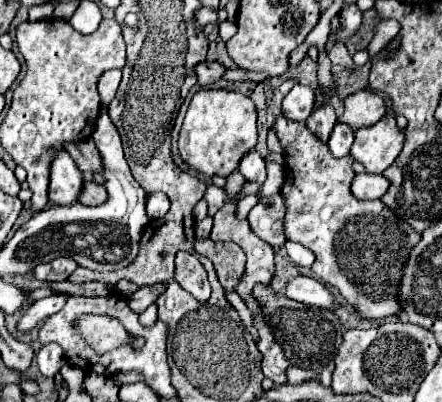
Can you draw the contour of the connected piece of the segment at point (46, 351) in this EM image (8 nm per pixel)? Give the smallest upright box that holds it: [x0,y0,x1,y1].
[36,344,66,378]

